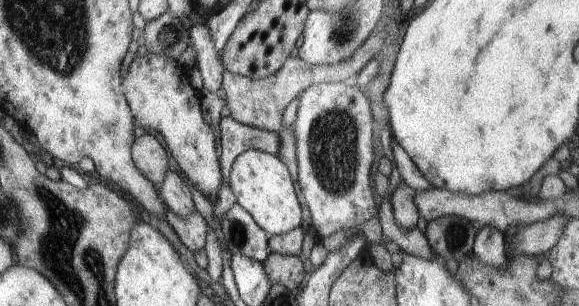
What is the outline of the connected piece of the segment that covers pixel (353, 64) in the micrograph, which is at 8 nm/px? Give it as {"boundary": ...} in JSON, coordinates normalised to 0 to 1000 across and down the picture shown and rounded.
{"boundary":[[[658,98],[649,111],[641,111],[627,144],[599,190],[599,203],[585,203],[575,216],[544,216],[522,203],[515,186],[504,180],[489,203],[489,216],[466,248],[454,258],[430,258],[399,235],[383,235],[382,291],[389,297],[389,346],[396,359],[394,382],[406,399],[442,415],[458,428],[482,431],[485,425],[485,379],[492,350],[523,301],[534,275],[560,275],[579,268],[606,268],[620,229],[651,183],[658,160],[668,105]]]}

